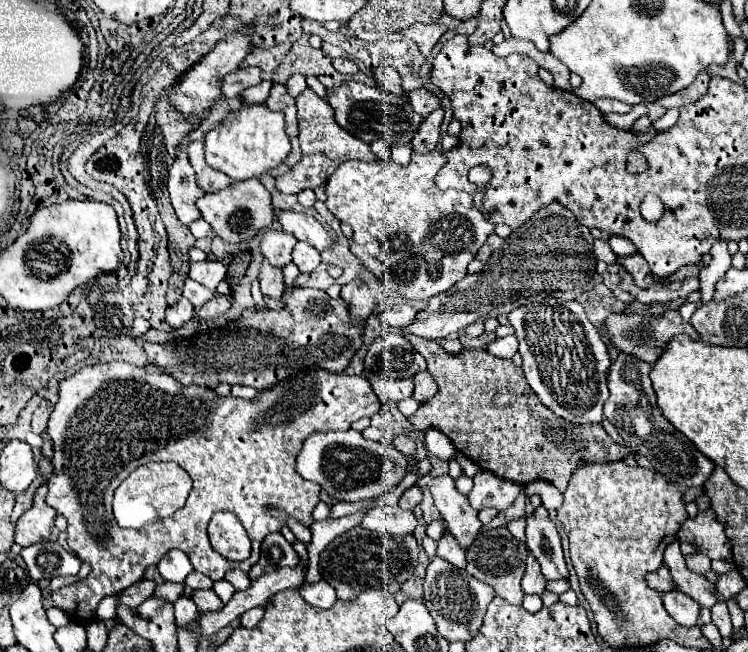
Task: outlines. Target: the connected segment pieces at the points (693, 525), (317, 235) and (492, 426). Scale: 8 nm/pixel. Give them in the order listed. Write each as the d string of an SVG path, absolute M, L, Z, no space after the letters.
M713 510L699 512L695 518L685 520L683 528L677 532L679 542L693 544L701 554L711 560L725 560L731 556L731 542L723 532L723 524L717 522Z
M275 208L275 216L281 222L285 232L293 234L297 240L311 244L317 252L325 252L335 246L335 238L323 228L323 224L317 218L309 214L295 214L295 212L277 210L277 208Z
M409 332L403 336L407 336L413 348L427 360L429 374L439 384L437 396L421 404L409 422L423 432L439 428L449 436L453 446L479 464L479 468L487 468L517 484L547 480L563 492L579 466L617 462L631 454L631 448L613 442L603 426L573 426L551 414L549 408L543 408L529 388L523 370L511 360L495 358L487 350L463 348L459 354L449 354L433 340L423 340Z

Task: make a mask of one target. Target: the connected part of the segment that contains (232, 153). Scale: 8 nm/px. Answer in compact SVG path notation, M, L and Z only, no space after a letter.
M241 104L239 110L231 110L213 130L205 136L205 160L211 168L225 172L233 180L247 180L247 178L261 178L267 170L279 166L285 156L289 154L291 144L285 132L285 116L283 112L275 112L265 104Z

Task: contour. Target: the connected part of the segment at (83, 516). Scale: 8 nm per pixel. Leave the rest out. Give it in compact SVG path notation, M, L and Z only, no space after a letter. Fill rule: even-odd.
M105 362L95 366L85 366L77 374L59 382L59 400L49 416L49 436L53 440L53 474L47 482L49 496L47 504L53 506L61 516L67 518L67 542L69 550L91 566L91 574L67 586L67 590L51 592L53 606L71 616L71 622L89 624L95 620L97 604L109 596L119 594L121 590L141 582L145 570L173 548L183 550L193 568L213 582L223 580L227 570L239 568L249 572L249 568L259 560L259 548L267 534L279 532L281 522L263 512L263 506L277 506L297 518L301 524L311 526L311 512L319 504L319 484L307 482L295 470L295 456L299 454L305 438L311 432L329 432L329 430L347 430L351 424L363 416L373 416L379 410L379 398L369 386L367 378L331 374L325 370L313 370L301 378L289 378L267 392L257 394L253 400L239 398L219 398L213 390L203 386L181 386L171 376L155 370L153 366L131 366L127 362ZM149 462L177 462L193 480L193 488L187 496L187 504L169 518L163 518L139 530L123 530L115 524L111 512L111 496L115 488L131 474L133 468L139 468ZM215 512L233 512L241 520L243 528L251 538L251 558L245 562L231 562L215 552L207 538L207 522Z

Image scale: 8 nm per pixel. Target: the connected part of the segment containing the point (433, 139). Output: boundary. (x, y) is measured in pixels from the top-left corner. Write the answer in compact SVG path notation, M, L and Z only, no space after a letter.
M437 108L419 126L415 138L411 140L411 148L415 152L421 152L421 154L431 152L437 146L437 142L439 142L439 134L441 134L439 126L441 126L441 122L443 122L443 108Z

